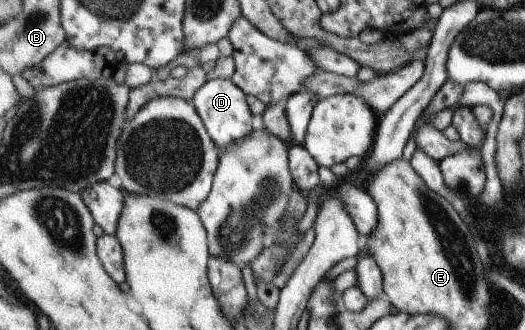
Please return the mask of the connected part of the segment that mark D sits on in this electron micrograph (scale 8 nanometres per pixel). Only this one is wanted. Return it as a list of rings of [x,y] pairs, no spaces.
[[[232,78],[208,80],[196,92],[192,101],[201,114],[210,136],[212,136],[221,151],[230,148],[230,146],[234,145],[234,142],[238,142],[238,140],[252,134],[254,113],[253,110],[250,110],[249,95]]]

